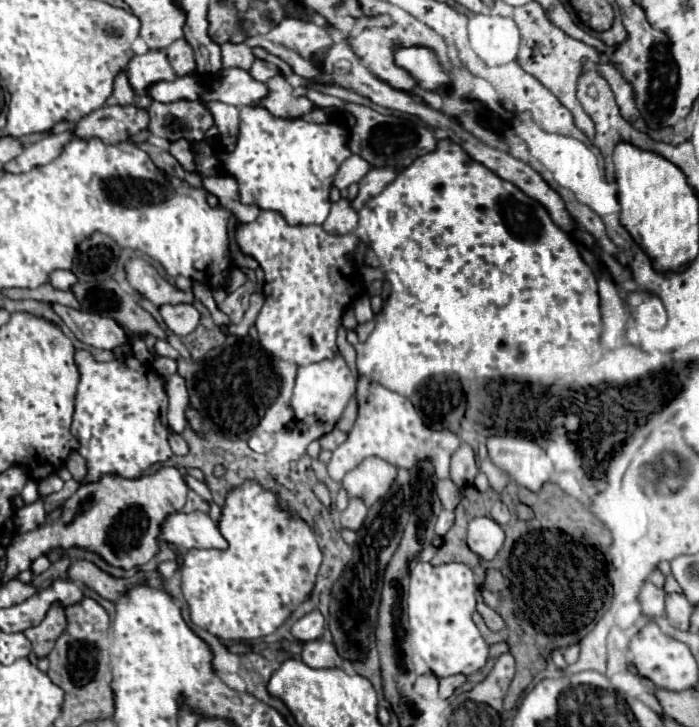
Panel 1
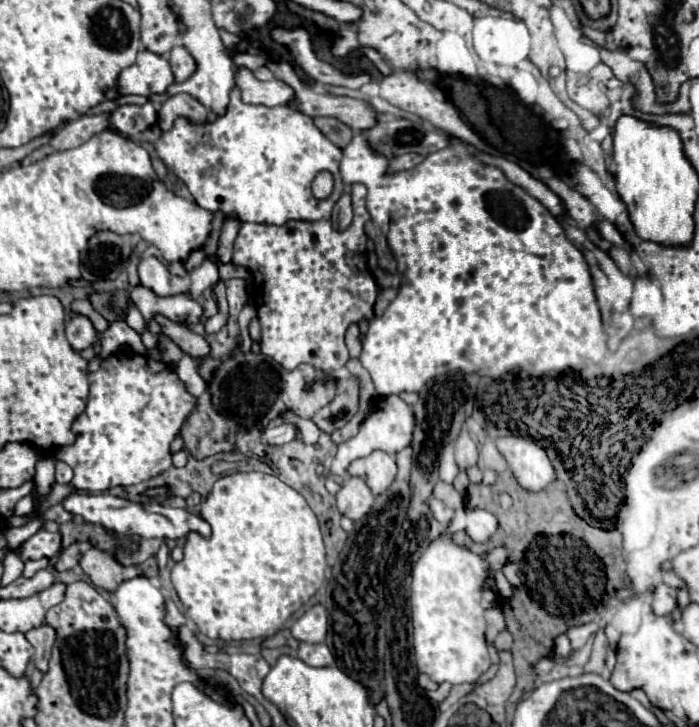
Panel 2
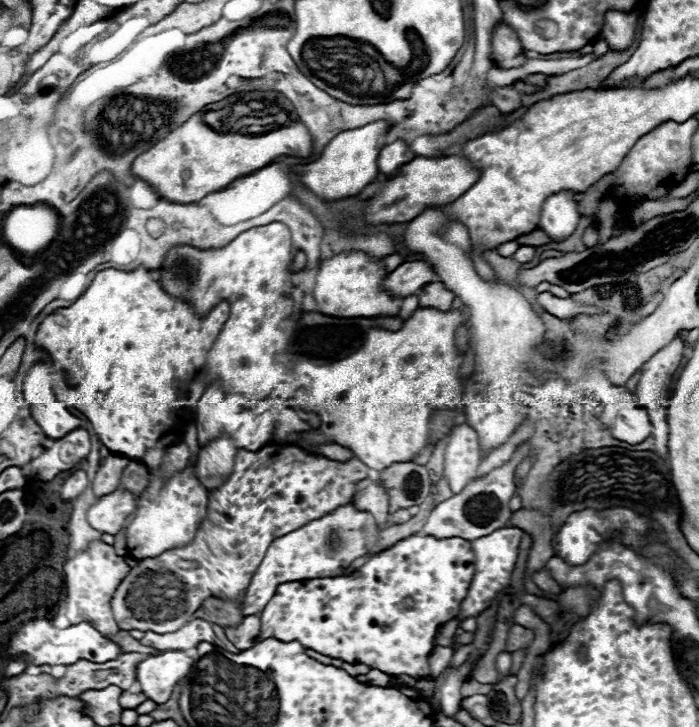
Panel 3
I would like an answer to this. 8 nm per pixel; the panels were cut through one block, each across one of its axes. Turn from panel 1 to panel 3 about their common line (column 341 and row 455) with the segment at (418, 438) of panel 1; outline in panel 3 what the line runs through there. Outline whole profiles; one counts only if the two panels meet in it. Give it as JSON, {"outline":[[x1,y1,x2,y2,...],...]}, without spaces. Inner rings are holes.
{"outline":[[468,424,458,426,450,436,444,458,444,476,450,480,450,488,456,494,472,482,482,460,478,434]]}

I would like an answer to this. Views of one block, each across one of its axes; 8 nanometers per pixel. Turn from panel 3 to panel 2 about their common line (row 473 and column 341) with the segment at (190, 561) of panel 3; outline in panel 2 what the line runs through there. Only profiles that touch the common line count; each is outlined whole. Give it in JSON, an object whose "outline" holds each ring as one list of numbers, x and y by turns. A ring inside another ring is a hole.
{"outline":[[354,184,351,190,353,220,348,230,338,232,330,226,330,220,318,222,288,222,284,226,244,222,236,240,232,262,244,266,254,276,254,304,260,318,260,346,262,354,274,358,286,370,298,364,310,364,324,372,336,372,350,360,344,344,344,332,352,322,362,318,372,320,372,306,378,296,378,284,374,282,366,264,366,234,364,224,370,218,366,210,366,187]]}

